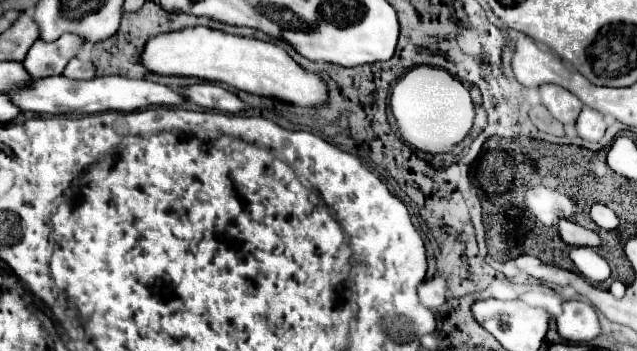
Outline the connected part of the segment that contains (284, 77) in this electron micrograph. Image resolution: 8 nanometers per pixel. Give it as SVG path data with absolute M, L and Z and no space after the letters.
M185 27L173 31L173 53L167 53L167 47L159 47L159 39L149 39L139 55L139 63L155 75L217 81L239 91L273 97L299 107L321 107L329 99L327 83L317 73L311 73L293 59L289 59L289 55L281 47L253 37L239 37L209 27Z

